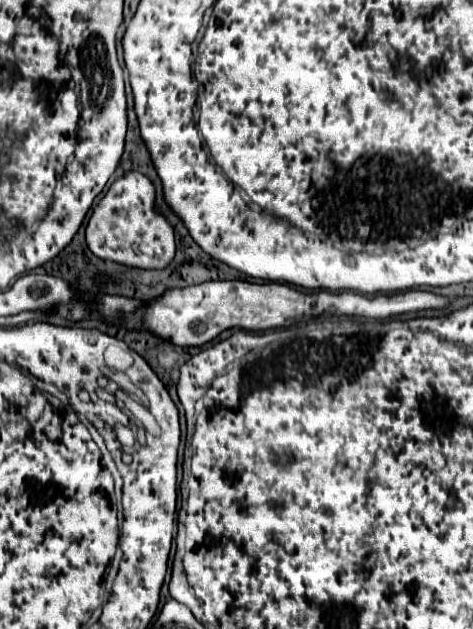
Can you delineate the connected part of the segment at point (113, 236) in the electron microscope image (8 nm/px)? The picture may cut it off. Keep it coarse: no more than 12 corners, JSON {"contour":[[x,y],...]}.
{"contour":[[129,171],[93,209],[87,245],[163,269],[175,235],[153,183]]}

